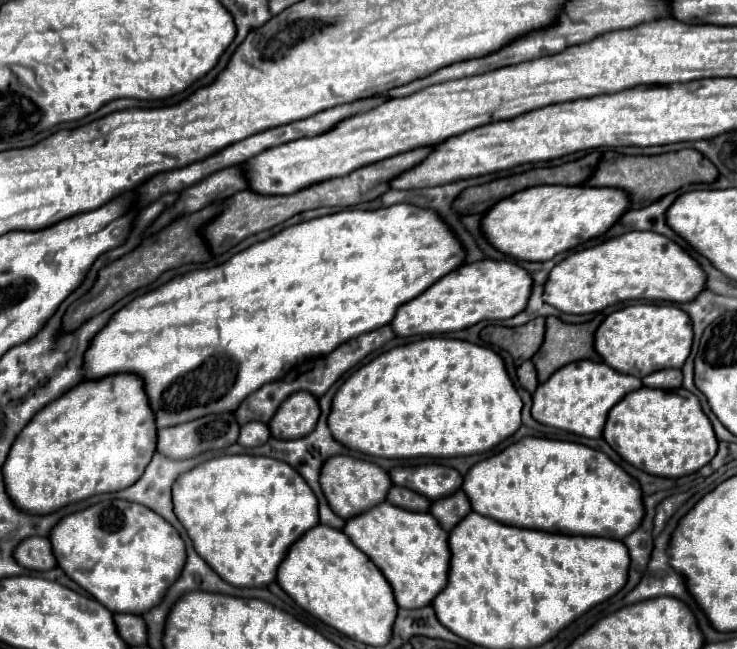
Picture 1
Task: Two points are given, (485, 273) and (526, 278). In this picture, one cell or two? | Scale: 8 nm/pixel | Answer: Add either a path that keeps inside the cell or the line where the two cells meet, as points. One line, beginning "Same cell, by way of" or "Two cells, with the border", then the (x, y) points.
Same cell, by way of (503, 275)

